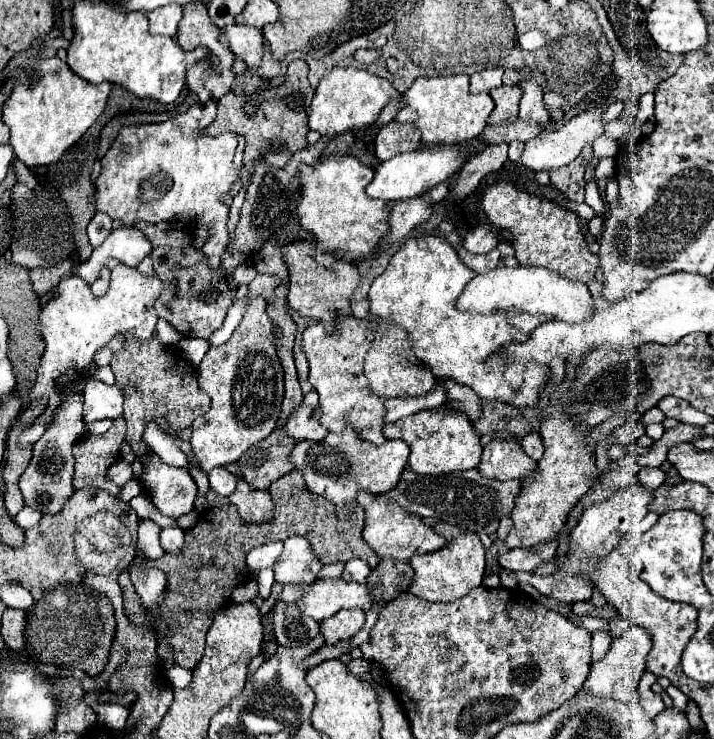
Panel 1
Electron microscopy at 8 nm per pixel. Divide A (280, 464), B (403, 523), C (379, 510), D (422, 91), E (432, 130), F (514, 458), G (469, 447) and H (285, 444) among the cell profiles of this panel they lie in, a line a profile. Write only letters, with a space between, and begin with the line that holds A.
A H
B C
D E
F
G

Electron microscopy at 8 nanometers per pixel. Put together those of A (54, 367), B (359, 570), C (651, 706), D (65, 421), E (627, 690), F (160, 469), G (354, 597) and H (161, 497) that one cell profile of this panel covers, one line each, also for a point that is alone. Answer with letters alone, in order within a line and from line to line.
A
B
C
D
E
F H
G

